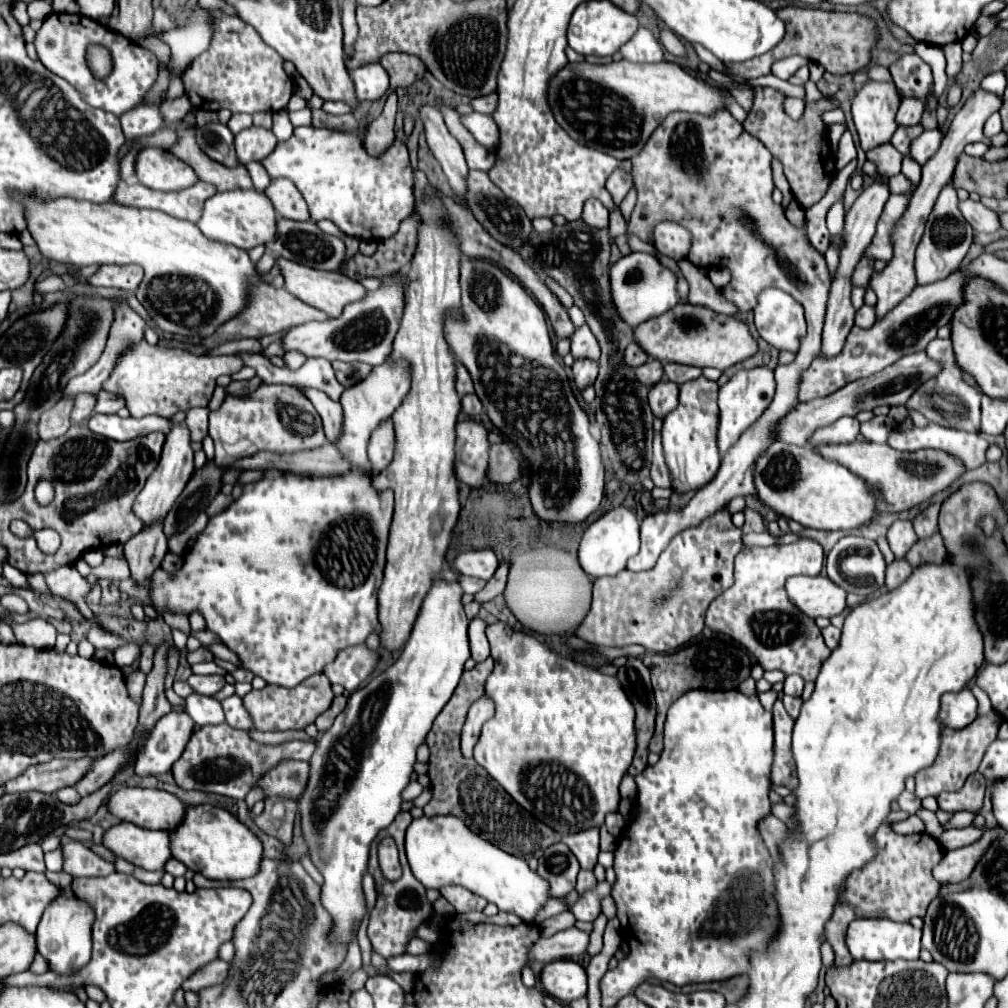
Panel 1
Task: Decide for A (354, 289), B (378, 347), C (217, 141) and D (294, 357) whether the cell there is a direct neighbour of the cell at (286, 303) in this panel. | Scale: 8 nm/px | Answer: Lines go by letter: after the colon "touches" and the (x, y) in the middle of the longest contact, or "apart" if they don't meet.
A: touches (306, 302)
B: touches (305, 323)
C: apart
D: apart

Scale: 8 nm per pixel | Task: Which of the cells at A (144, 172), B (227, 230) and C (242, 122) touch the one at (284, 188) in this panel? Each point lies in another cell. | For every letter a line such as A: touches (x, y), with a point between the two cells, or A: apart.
A: apart
B: touches (270, 201)
C: apart

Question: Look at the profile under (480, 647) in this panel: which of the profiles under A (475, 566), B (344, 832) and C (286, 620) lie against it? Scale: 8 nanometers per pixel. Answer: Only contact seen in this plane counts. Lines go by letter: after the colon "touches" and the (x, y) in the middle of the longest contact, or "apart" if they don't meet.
A: apart
B: touches (468, 639)
C: apart

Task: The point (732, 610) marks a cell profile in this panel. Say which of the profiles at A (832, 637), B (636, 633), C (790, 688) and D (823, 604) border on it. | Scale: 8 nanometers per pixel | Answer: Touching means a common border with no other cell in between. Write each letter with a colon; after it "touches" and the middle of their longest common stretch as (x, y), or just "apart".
A: touches (824, 640)
B: touches (726, 588)
C: touches (796, 674)
D: touches (789, 597)

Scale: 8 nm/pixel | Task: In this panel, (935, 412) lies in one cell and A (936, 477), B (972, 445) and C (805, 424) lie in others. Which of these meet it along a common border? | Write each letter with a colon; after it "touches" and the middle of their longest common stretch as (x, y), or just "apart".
A: apart
B: touches (951, 427)
C: touches (930, 378)

